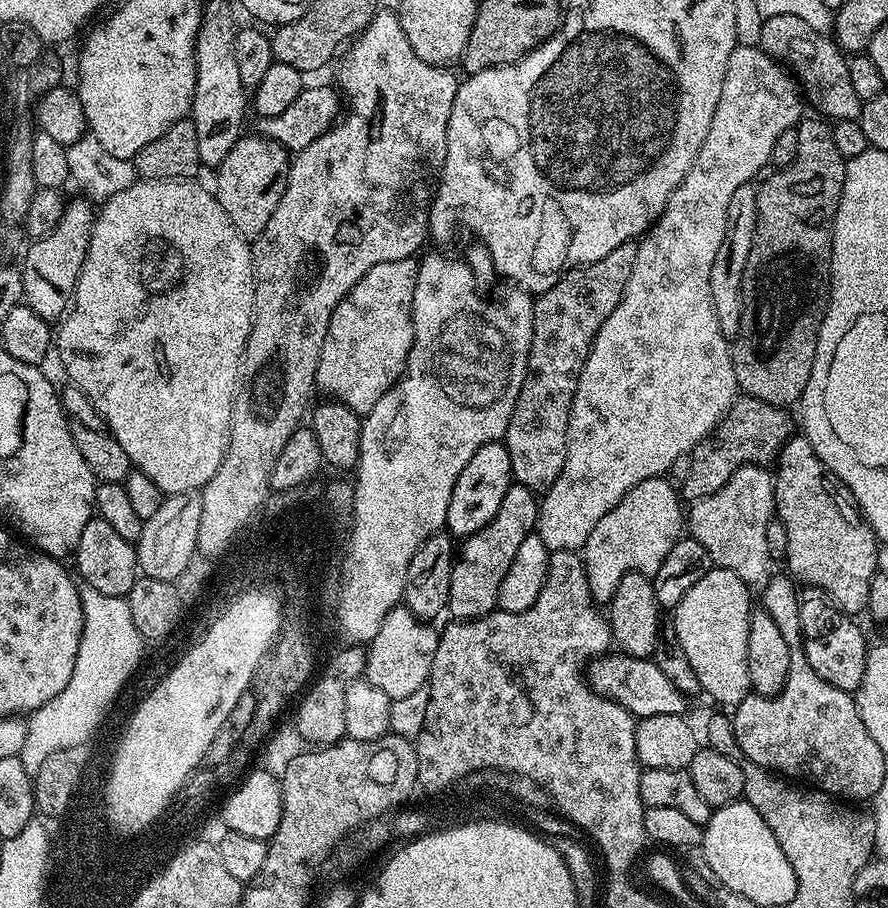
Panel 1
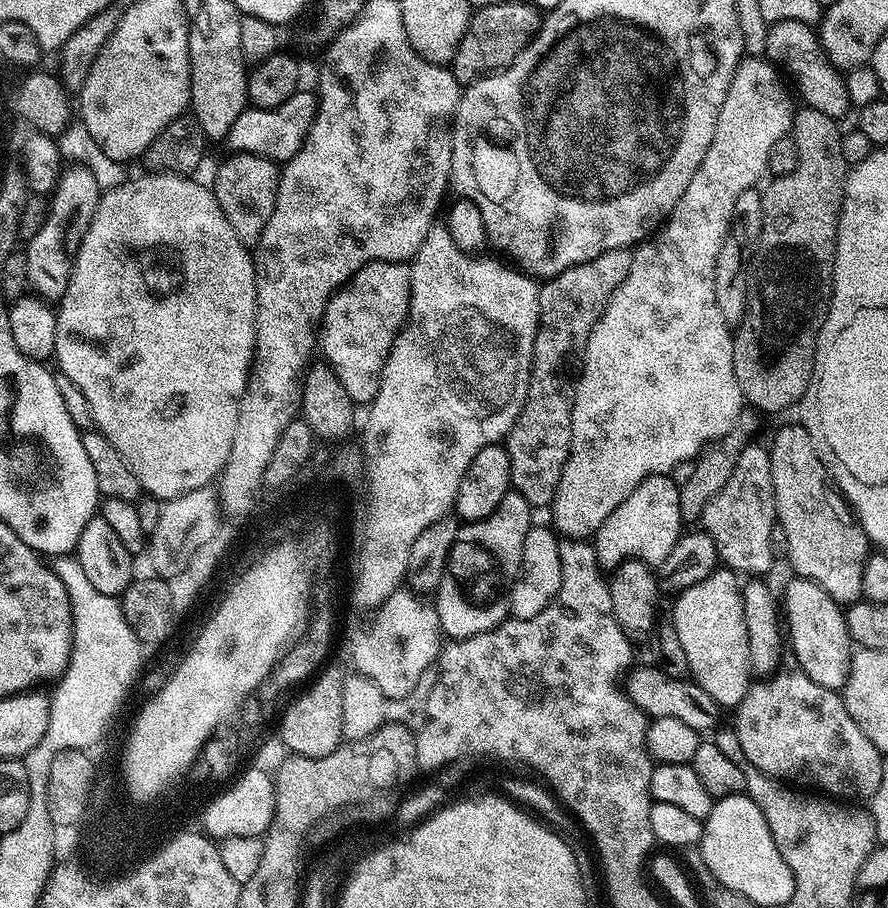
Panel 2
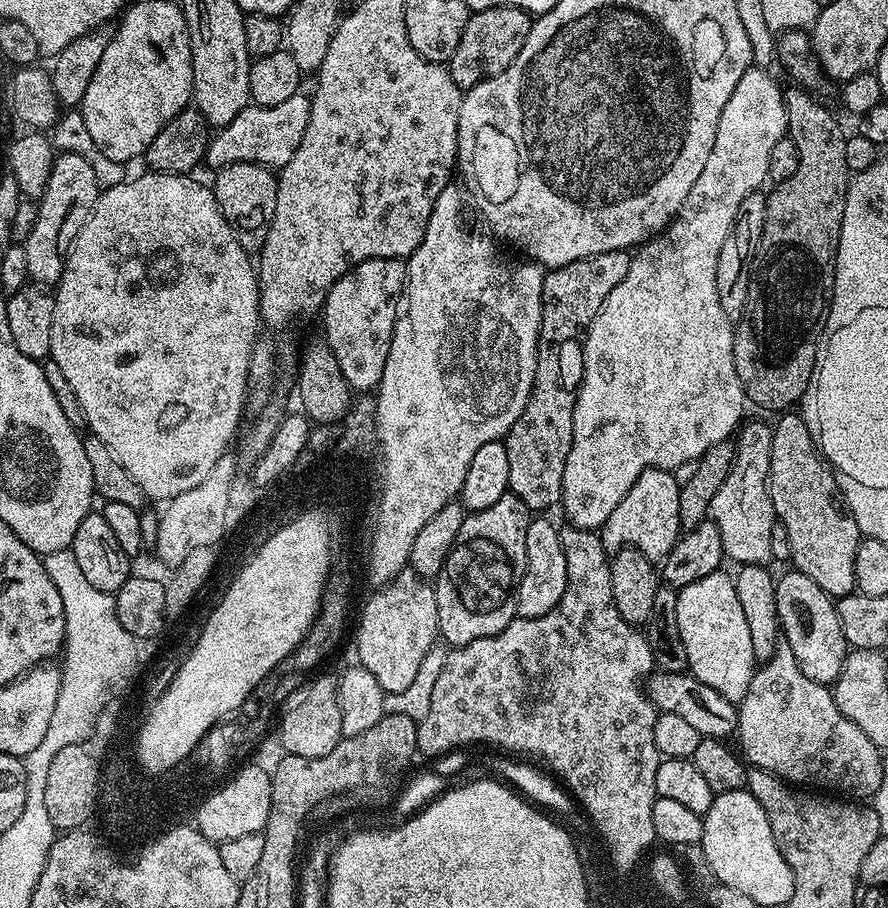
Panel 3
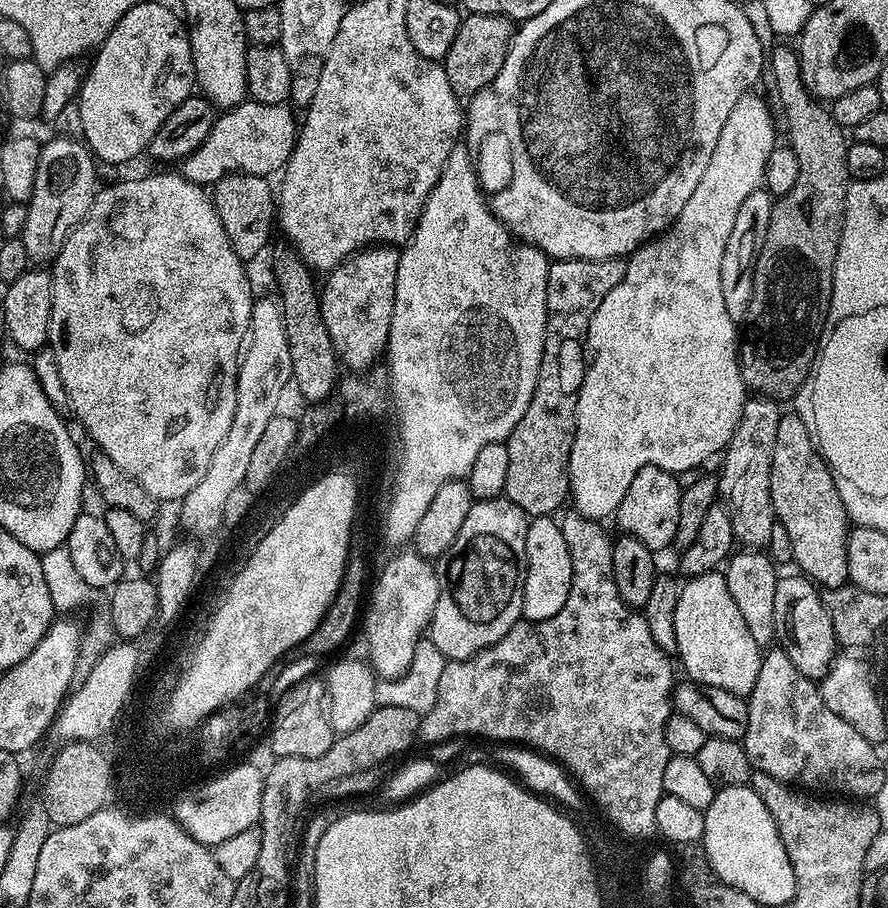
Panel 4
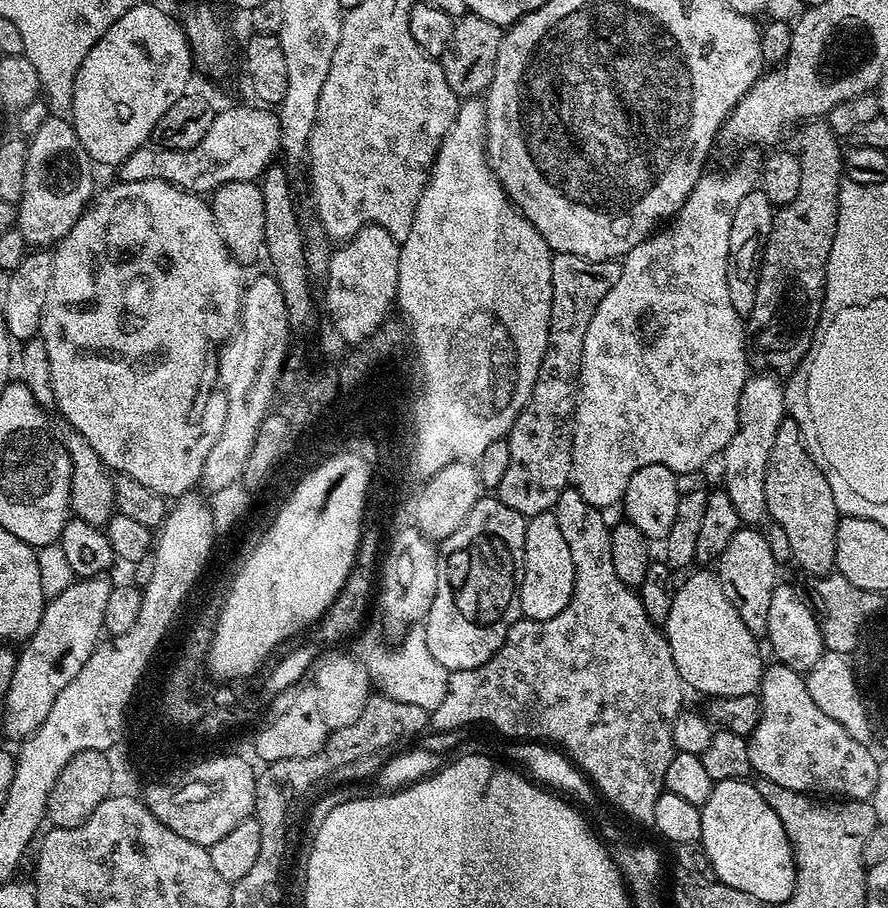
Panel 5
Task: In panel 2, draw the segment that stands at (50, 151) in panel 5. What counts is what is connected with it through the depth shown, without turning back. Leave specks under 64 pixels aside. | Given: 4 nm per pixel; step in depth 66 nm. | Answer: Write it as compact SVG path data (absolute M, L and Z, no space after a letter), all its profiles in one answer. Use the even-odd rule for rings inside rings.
M79 166L63 169L60 182L50 196L48 215L45 216L38 234L34 234L34 238L26 244L28 284L31 291L41 300L58 302L66 294L74 263L74 256L70 250L80 247L88 224L94 218L94 210L100 204L101 195L102 189L98 182L94 182L94 174L90 174L90 170Z

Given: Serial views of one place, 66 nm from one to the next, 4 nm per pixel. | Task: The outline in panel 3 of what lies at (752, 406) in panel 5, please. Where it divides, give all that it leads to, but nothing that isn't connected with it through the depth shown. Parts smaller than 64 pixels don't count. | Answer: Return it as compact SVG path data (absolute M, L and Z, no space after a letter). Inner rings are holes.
M756 420L752 424L752 437L734 452L732 468L722 482L718 494L710 502L708 515L722 534L725 557L736 566L745 564L767 565L772 560L770 530L777 524L776 511L768 489L770 474L770 450L772 449L771 427Z

